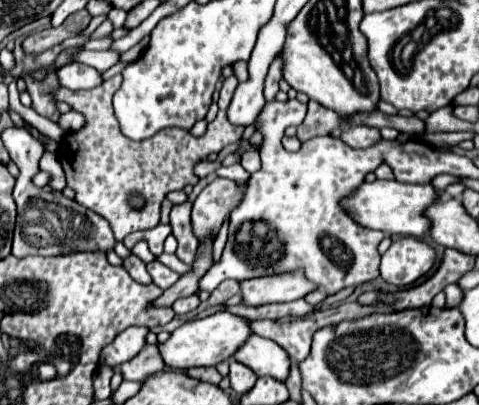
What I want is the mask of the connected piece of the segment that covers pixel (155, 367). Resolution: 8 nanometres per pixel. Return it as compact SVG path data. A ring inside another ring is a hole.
M158 343L154 345L146 345L134 359L130 359L128 363L124 363L120 367L122 377L128 381L144 381L146 377L164 371L164 361L160 359L160 351L158 351Z

